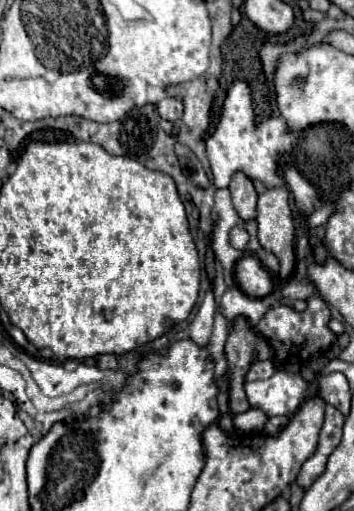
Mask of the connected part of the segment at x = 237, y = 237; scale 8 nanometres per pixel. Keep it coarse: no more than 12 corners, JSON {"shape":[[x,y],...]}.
{"shape":[[243,227],[229,233],[231,247],[243,249],[249,243],[249,235]]}

